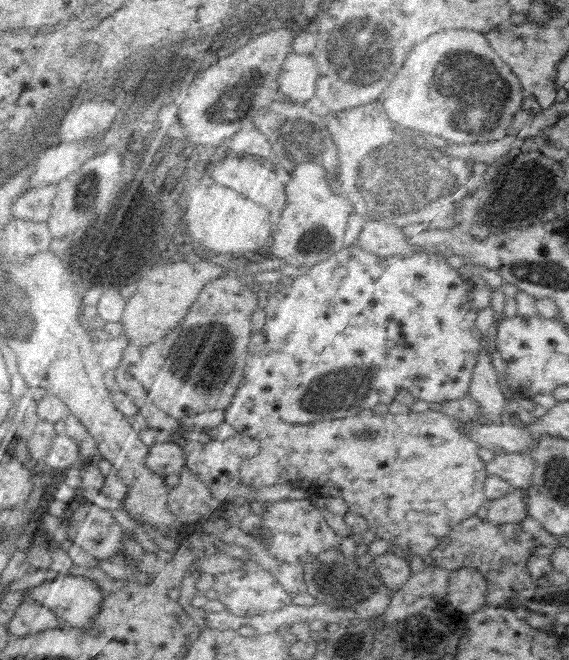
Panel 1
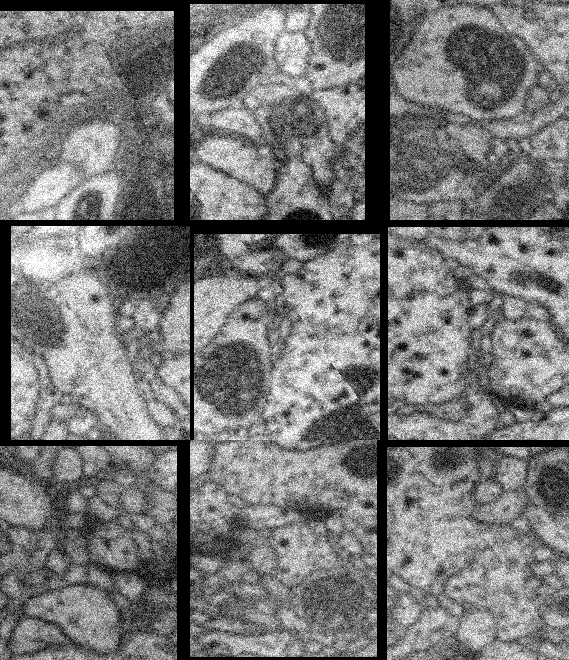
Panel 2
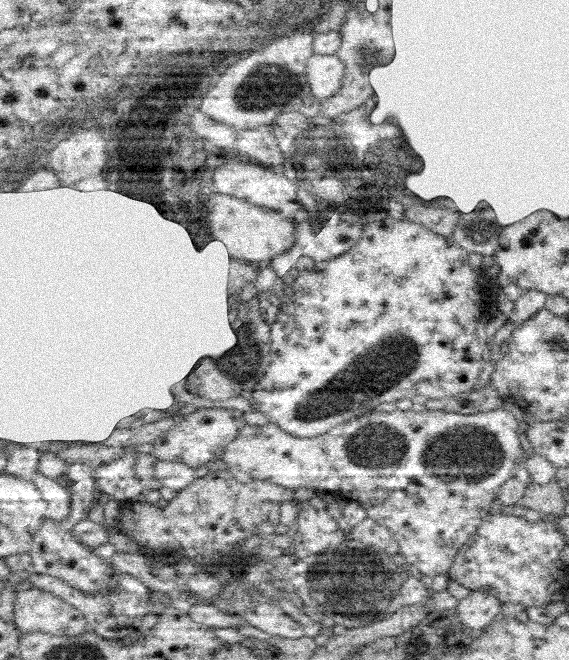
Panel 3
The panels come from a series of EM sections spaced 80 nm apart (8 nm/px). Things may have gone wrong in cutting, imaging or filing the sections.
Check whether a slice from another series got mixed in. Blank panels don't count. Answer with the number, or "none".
none

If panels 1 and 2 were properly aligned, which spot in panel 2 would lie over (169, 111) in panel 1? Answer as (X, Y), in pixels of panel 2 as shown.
(152, 96)

